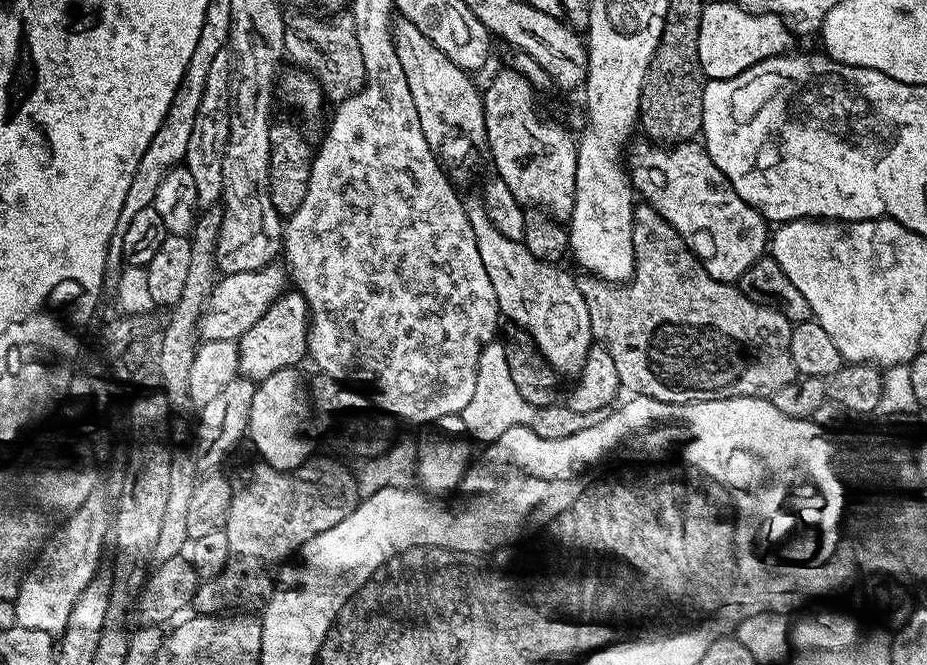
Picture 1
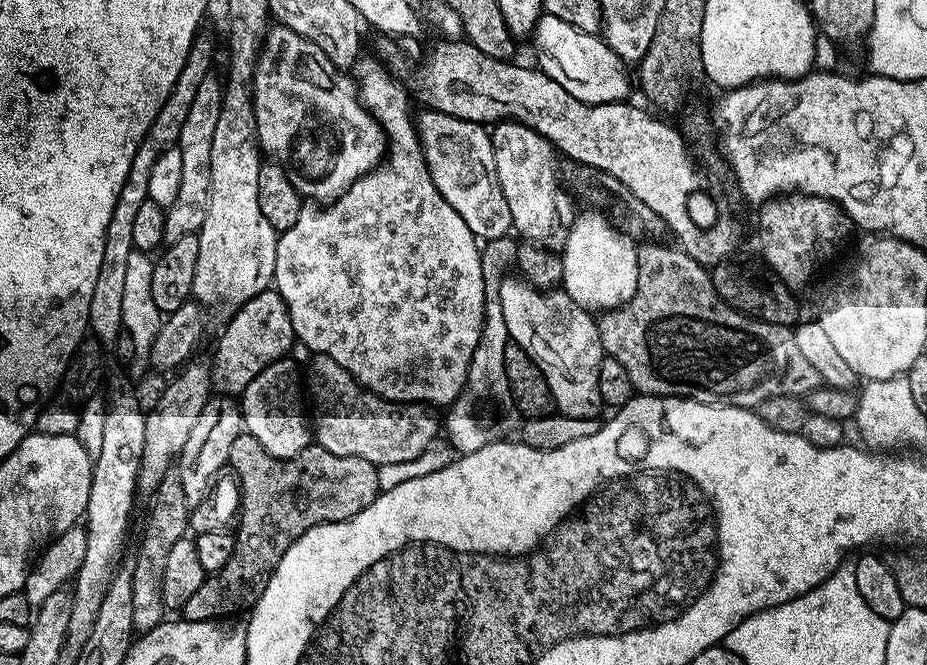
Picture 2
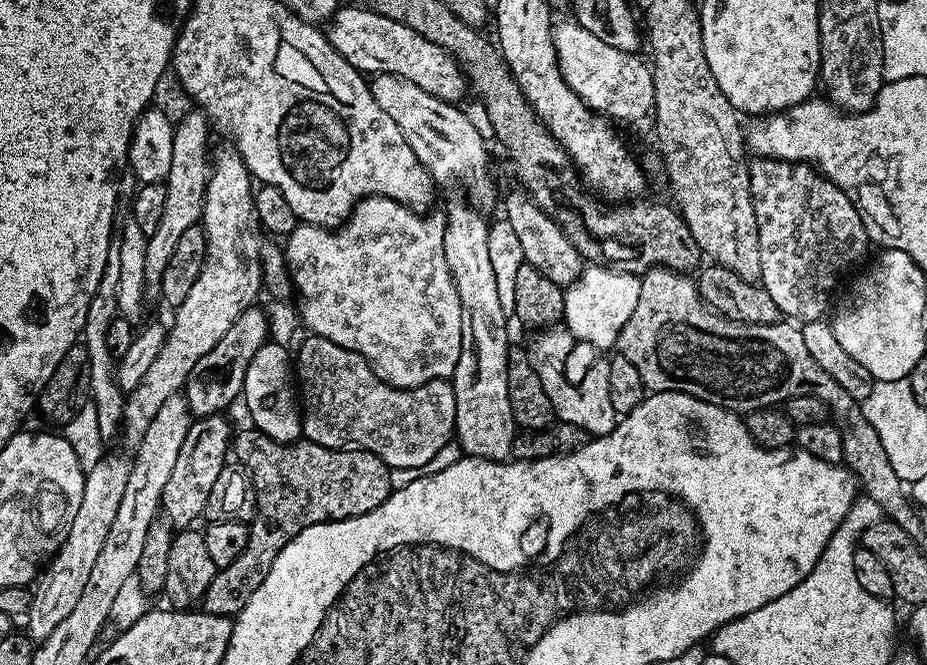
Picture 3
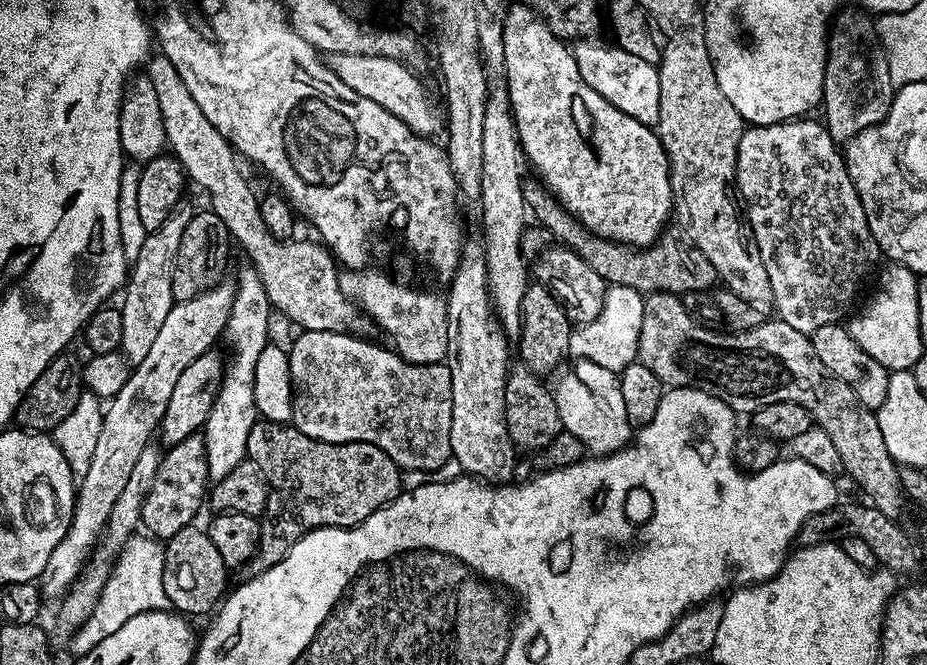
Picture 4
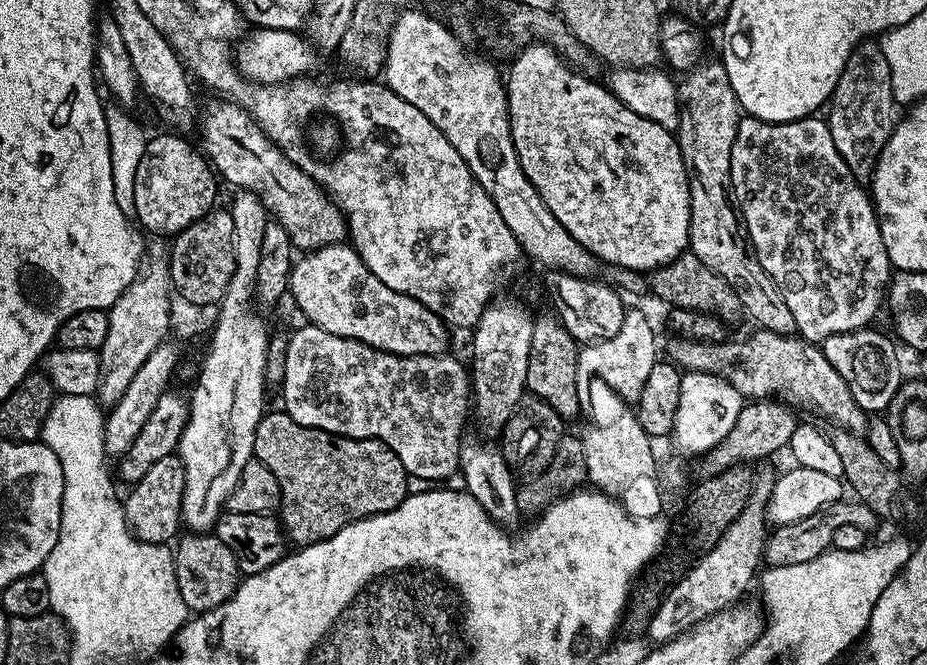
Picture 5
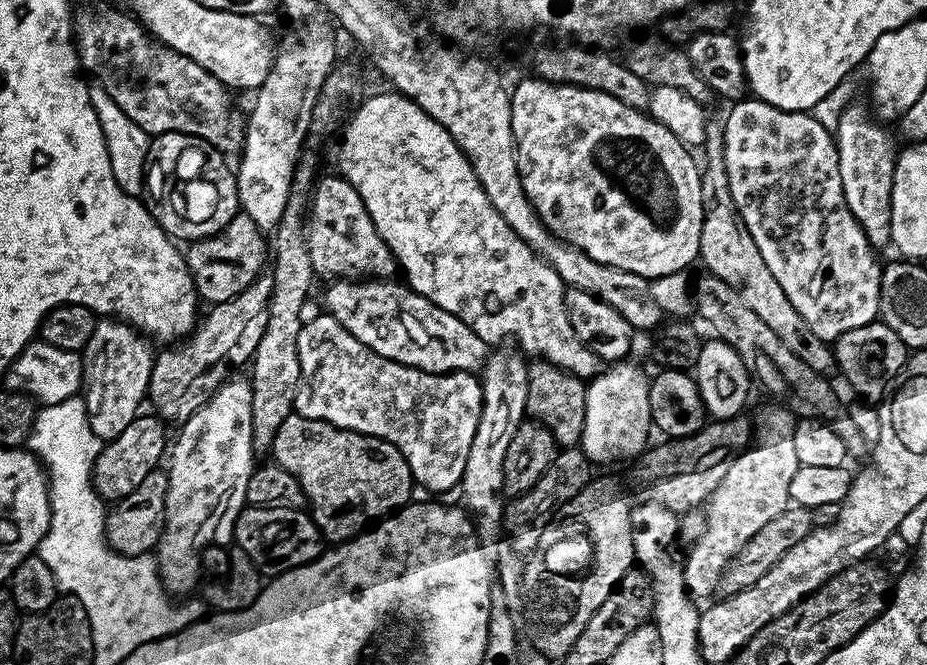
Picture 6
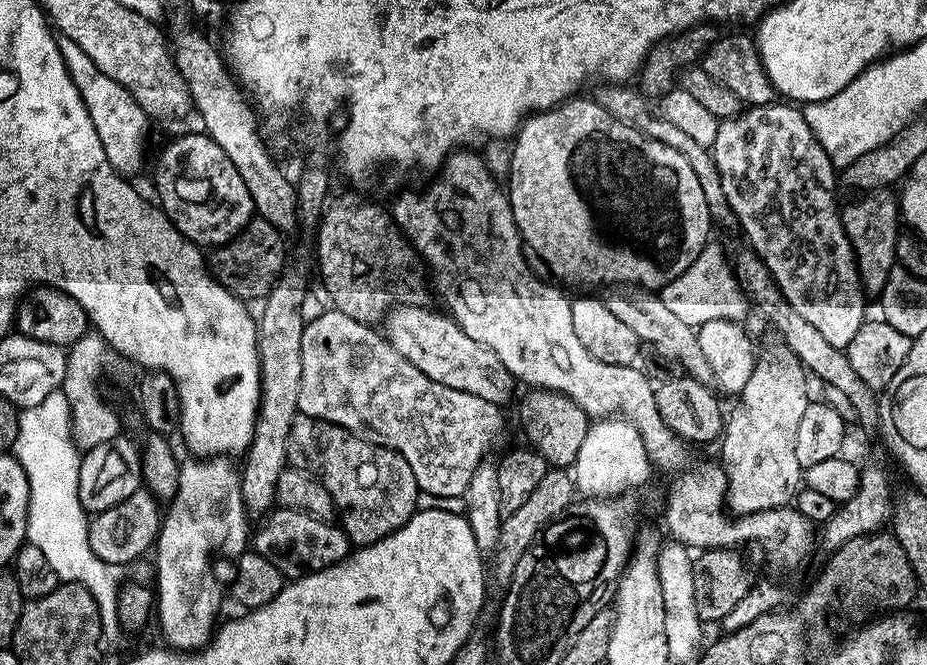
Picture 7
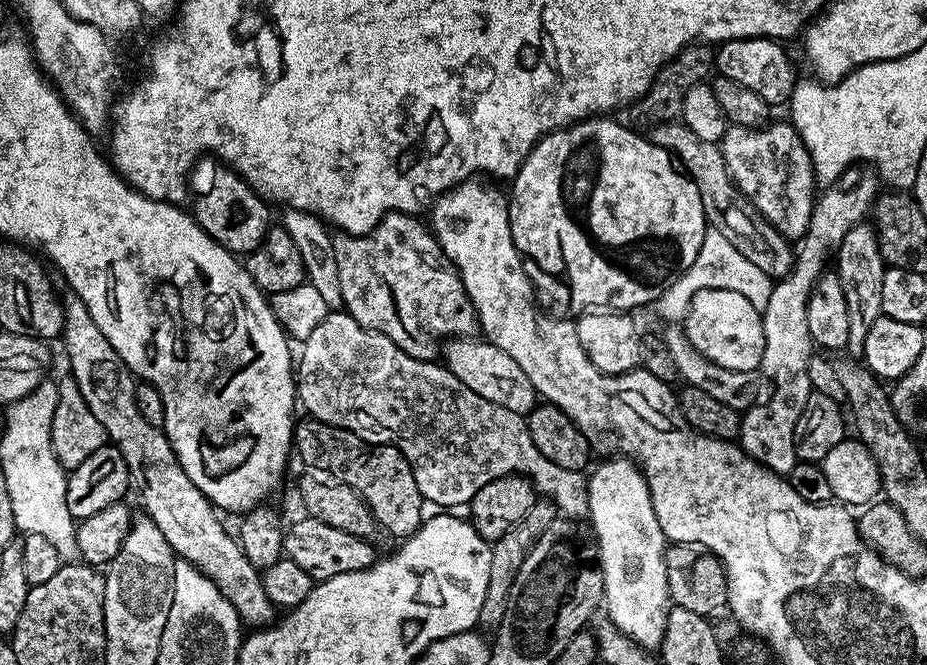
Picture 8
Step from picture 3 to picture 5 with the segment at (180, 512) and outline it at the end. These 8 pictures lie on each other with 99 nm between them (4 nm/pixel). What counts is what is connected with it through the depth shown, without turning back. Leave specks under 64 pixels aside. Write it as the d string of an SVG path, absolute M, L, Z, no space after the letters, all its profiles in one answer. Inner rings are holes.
M179 455L158 458L158 462L154 462L154 466L146 470L143 478L135 481L133 488L136 489L129 494L128 500L126 496L123 501L124 517L128 520L132 535L146 544L167 545L175 541L182 528L180 507L184 493L184 464Z

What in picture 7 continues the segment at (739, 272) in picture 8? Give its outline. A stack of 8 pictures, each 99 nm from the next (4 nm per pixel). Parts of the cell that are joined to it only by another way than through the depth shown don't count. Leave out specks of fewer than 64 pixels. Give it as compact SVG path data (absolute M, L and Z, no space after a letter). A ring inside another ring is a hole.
M709 242L698 254L698 258L670 283L660 290L661 300L673 315L677 315L682 322L698 328L708 321L732 320L745 323L752 311L752 304L747 293L735 277L731 263L727 262L723 250L716 242Z

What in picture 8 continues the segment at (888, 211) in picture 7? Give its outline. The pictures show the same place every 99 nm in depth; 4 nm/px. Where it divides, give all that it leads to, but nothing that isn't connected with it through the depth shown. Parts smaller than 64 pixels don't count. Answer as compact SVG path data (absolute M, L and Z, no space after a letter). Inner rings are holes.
M868 222L855 224L846 238L842 238L840 247L834 253L834 271L846 294L846 314L850 314L850 338L846 349L849 357L863 357L866 334L882 315L882 278L885 267L880 253L880 238L876 235L875 227Z

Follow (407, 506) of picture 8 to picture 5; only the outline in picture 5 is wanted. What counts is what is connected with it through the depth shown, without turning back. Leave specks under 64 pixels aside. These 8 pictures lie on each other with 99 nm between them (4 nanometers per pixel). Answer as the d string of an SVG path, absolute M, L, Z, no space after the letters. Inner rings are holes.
M283 410L270 412L264 414L257 424L257 432L252 450L255 459L262 461L270 470L270 474L274 474L274 478L278 478L280 508L282 509L282 513L284 512L284 516L282 515L282 524L286 529L287 539L291 543L293 540L296 546L317 544L319 540L328 540L334 534L338 534L338 530L342 530L346 525L354 523L355 520L367 520L368 517L376 516L379 512L393 512L402 503L404 497L409 495L410 488L408 488L408 483L410 483L410 477L405 472L402 462L384 445L383 440L353 440L346 436L333 436L331 432L322 432L318 428L307 428L298 422L294 422L294 418L290 418L287 412Z

